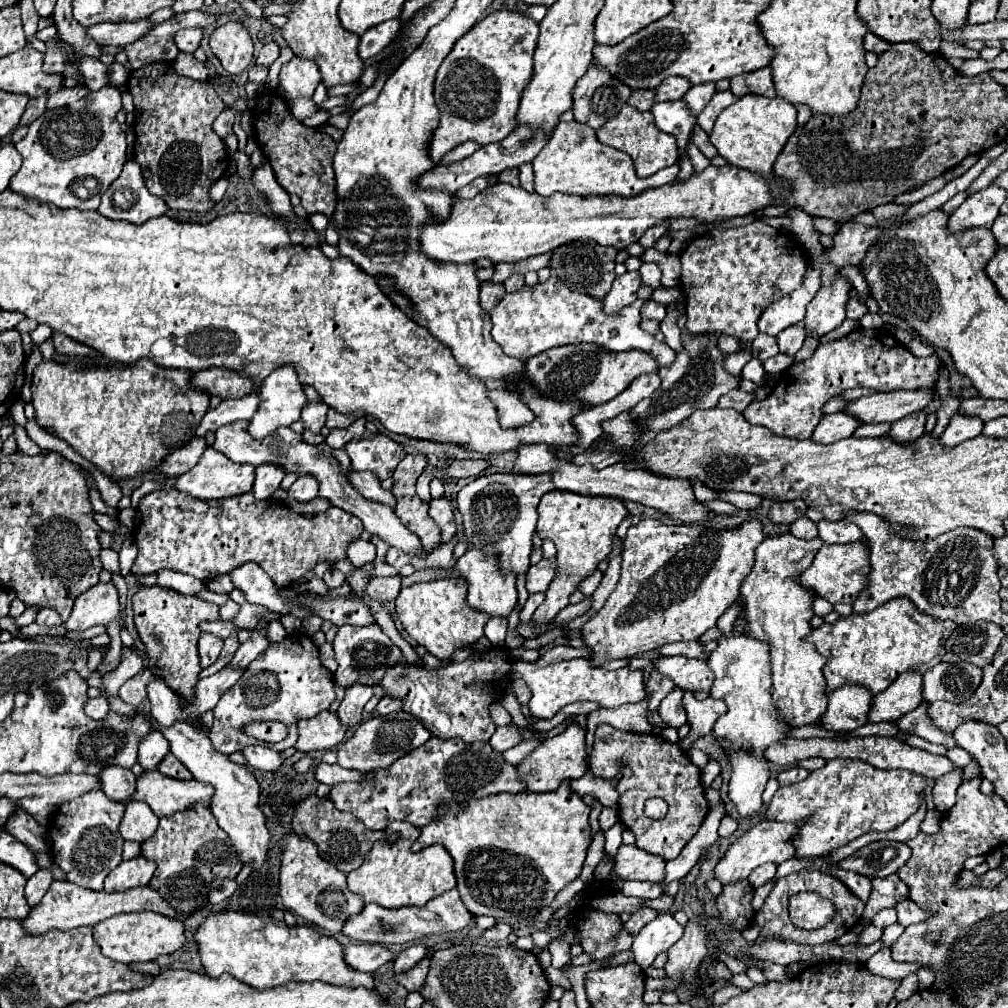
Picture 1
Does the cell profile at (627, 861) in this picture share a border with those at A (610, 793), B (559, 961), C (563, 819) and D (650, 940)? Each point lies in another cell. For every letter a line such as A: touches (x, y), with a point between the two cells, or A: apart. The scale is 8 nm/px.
A: apart
B: apart
C: apart
D: apart

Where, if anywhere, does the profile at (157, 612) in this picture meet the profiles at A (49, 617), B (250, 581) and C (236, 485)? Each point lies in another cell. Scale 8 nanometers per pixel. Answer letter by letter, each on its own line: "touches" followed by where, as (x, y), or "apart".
A: apart
B: apart
C: apart

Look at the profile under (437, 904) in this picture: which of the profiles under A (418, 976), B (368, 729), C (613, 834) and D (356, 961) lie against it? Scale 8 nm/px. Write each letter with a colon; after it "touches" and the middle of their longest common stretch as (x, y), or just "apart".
A: apart
B: apart
C: apart
D: touches (368, 942)

